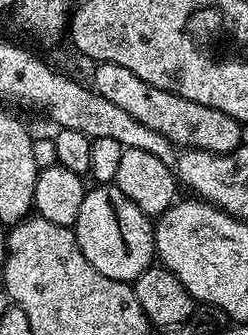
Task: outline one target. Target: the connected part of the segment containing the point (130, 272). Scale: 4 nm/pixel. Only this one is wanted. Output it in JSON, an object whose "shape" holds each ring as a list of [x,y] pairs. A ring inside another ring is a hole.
{"shape":[[[98,183],[87,188],[84,203],[80,203],[80,215],[76,215],[76,223],[72,228],[80,251],[84,251],[84,259],[88,259],[88,263],[92,263],[100,275],[108,275],[108,279],[133,283],[155,260],[154,225],[151,218],[146,217],[144,211],[140,211],[140,207],[136,207],[136,203],[132,203],[132,199],[128,199],[128,195],[124,195],[124,191],[120,191],[113,183]]]}

